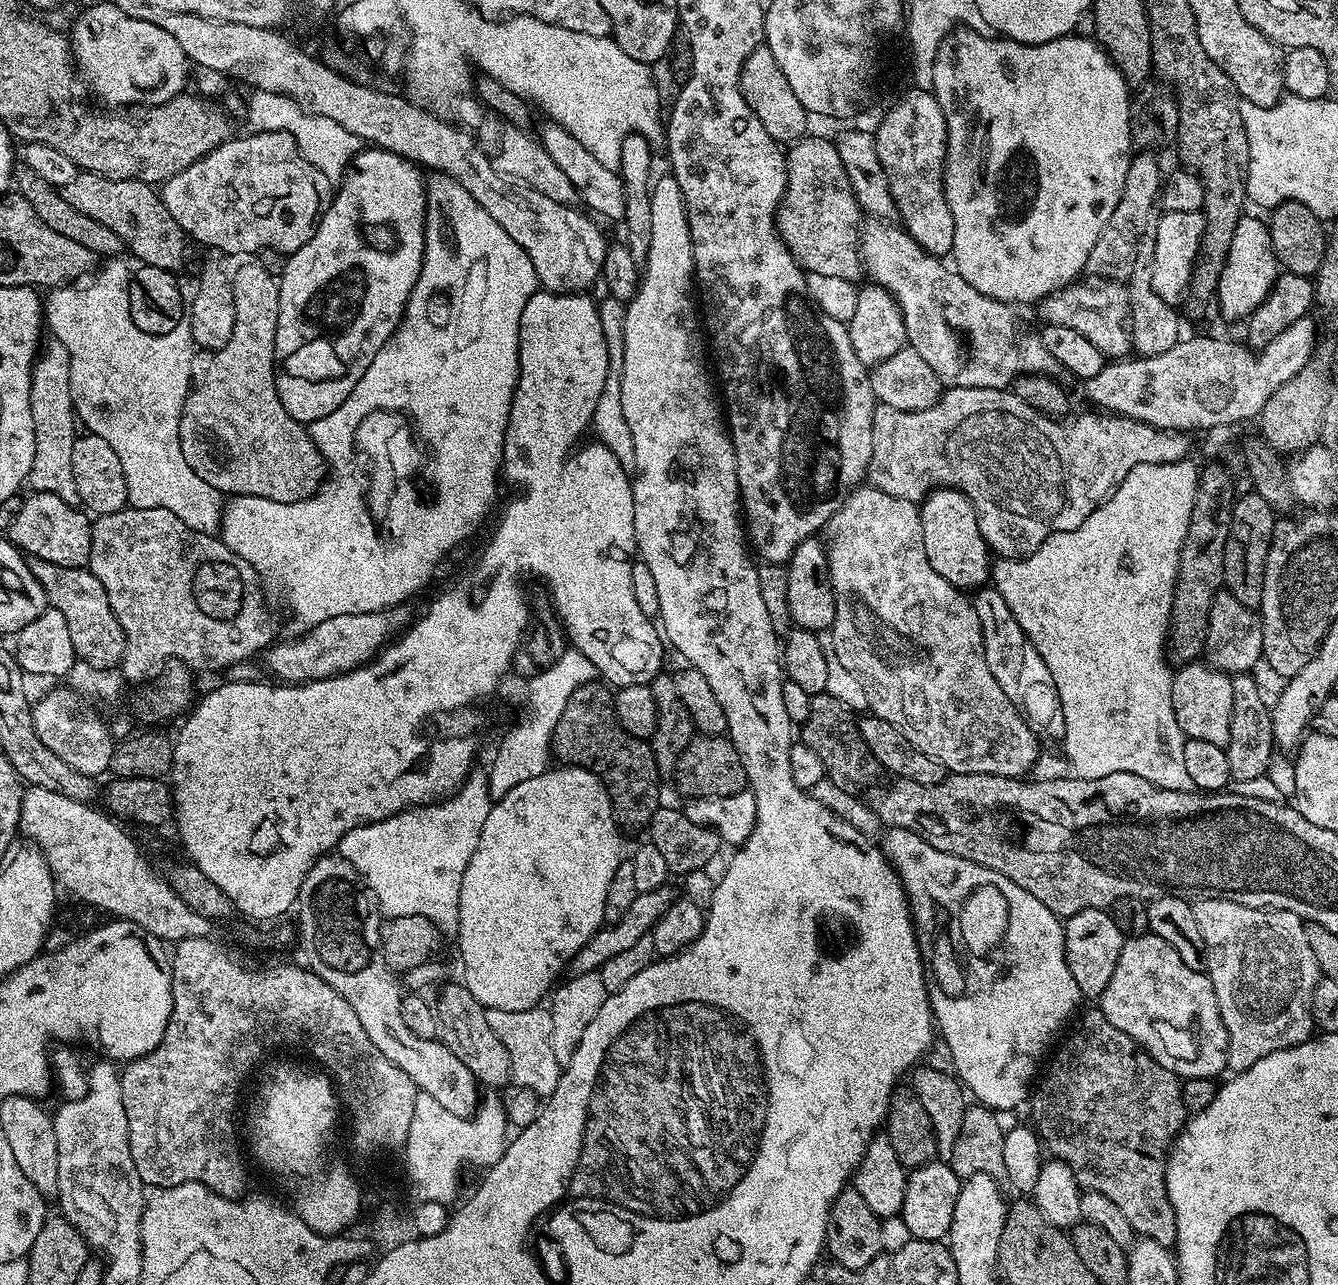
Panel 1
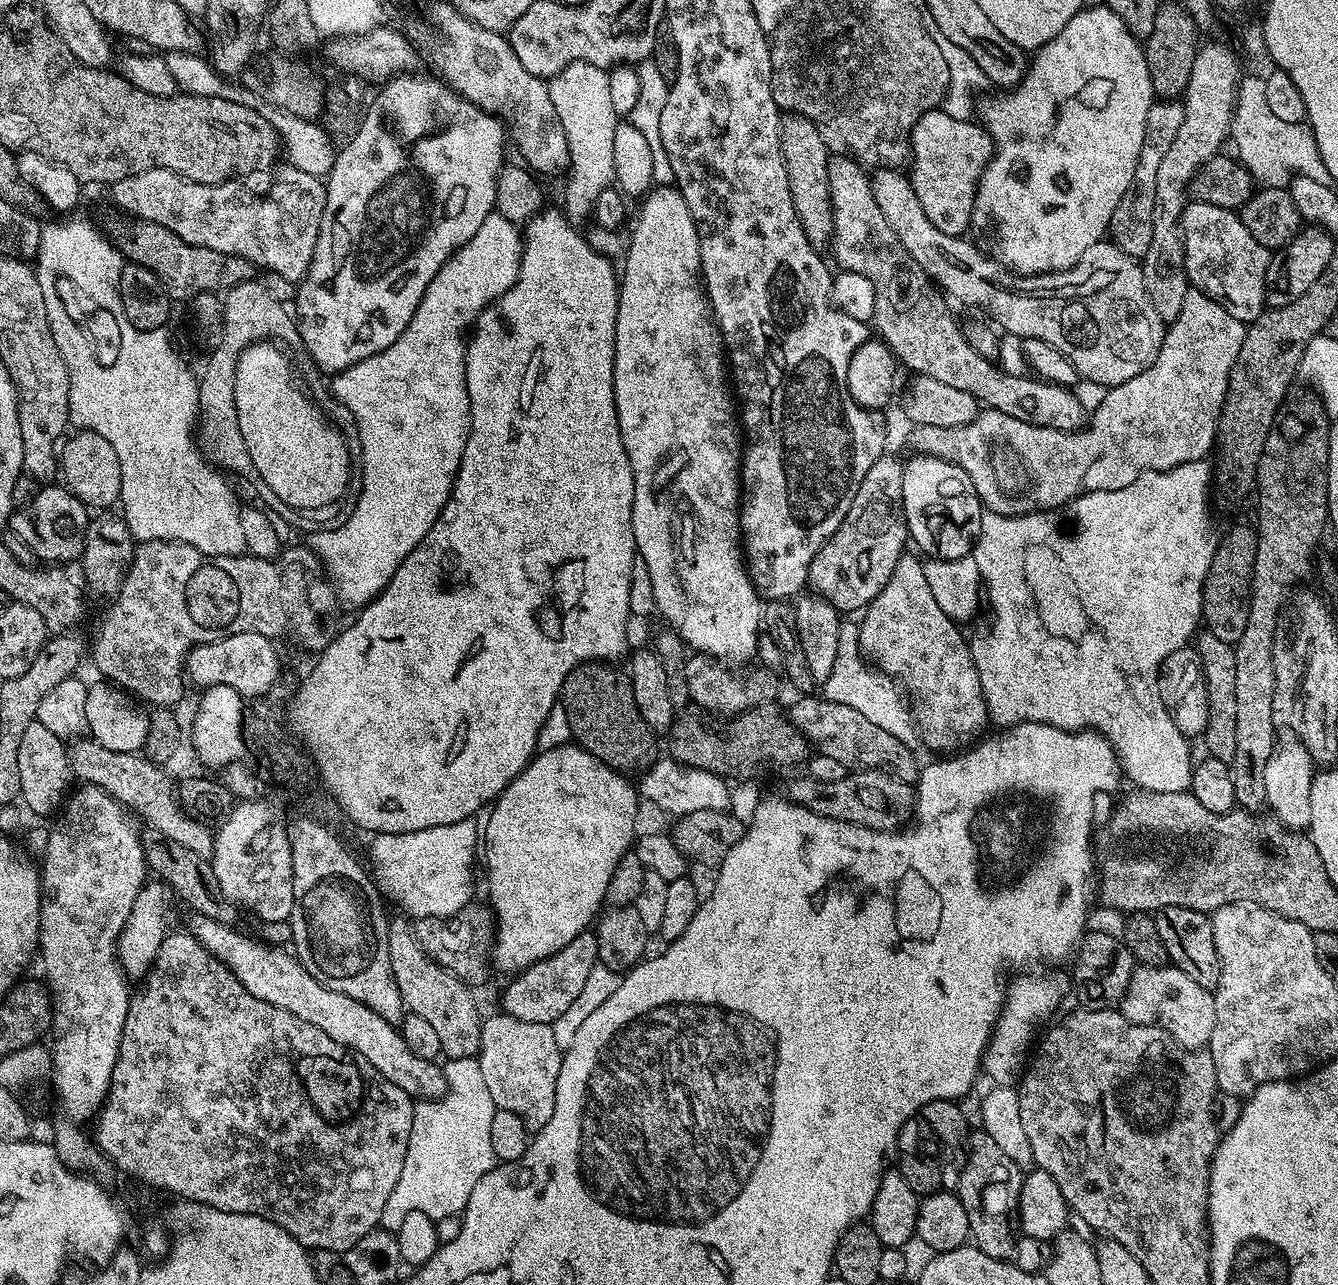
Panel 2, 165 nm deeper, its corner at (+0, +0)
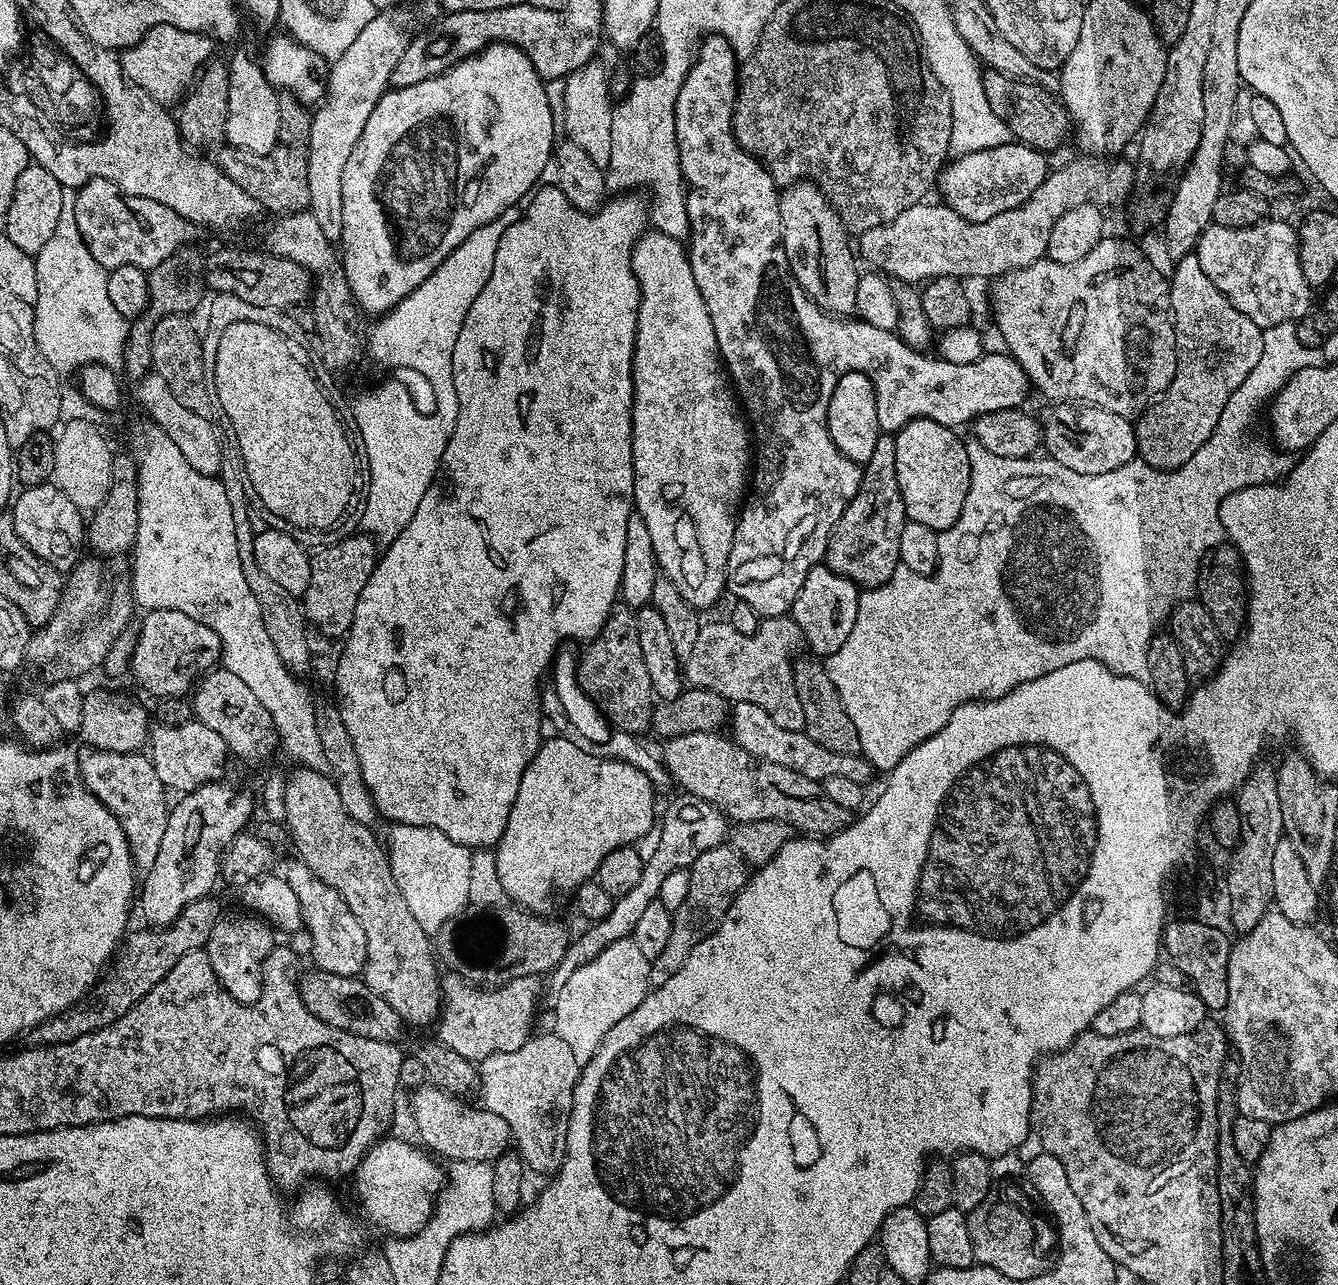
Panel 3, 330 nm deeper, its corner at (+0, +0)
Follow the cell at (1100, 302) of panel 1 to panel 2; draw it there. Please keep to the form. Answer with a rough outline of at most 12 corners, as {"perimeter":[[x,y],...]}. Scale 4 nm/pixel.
{"perimeter":[[911,179],[874,202],[939,291],[1048,342],[1096,384],[1154,362],[1166,325],[1105,238],[1073,268],[997,264],[926,218]]}

